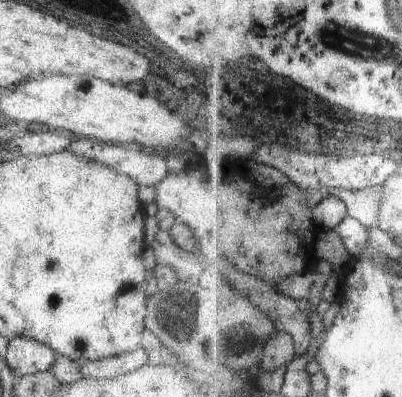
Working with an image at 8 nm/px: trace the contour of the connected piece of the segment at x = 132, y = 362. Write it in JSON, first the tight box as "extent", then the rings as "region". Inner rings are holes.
{"extent":[81,346,148,380],"region":[[[139,346],[121,355],[112,355],[97,361],[85,361],[81,371],[87,379],[107,380],[131,373],[148,361],[147,352]]]}

